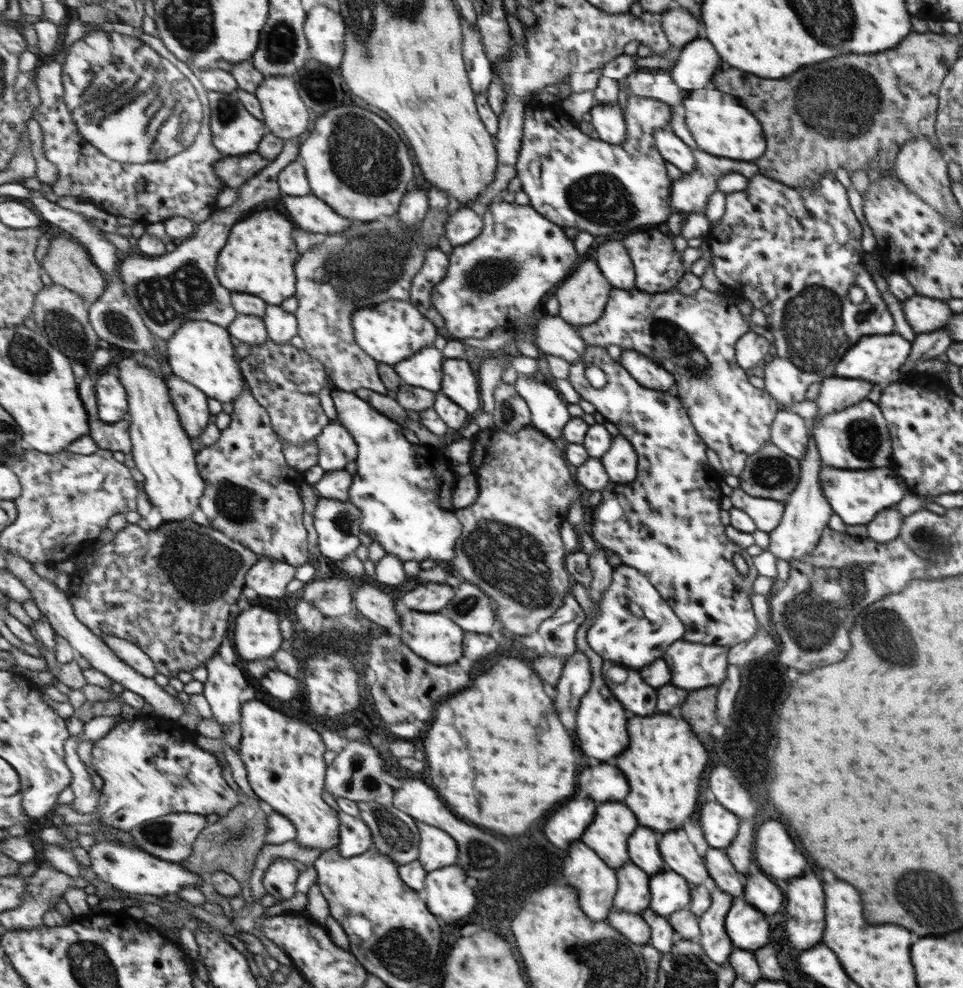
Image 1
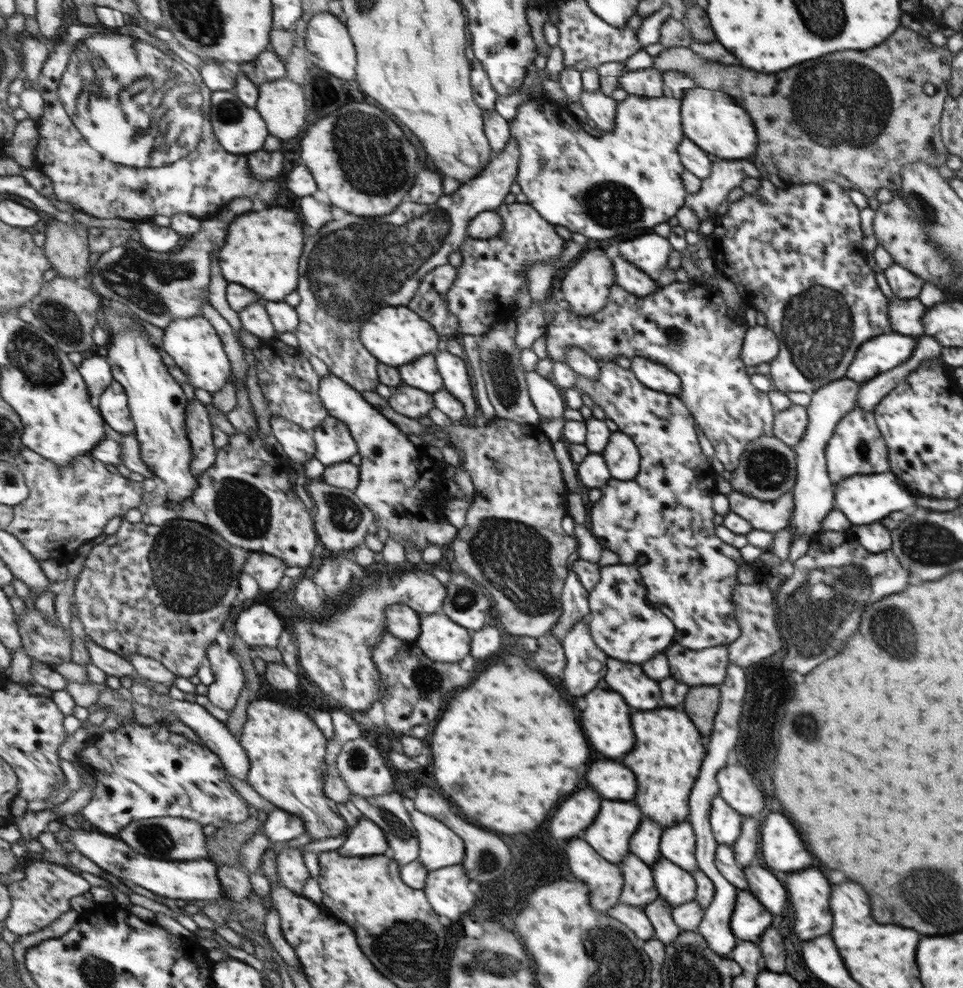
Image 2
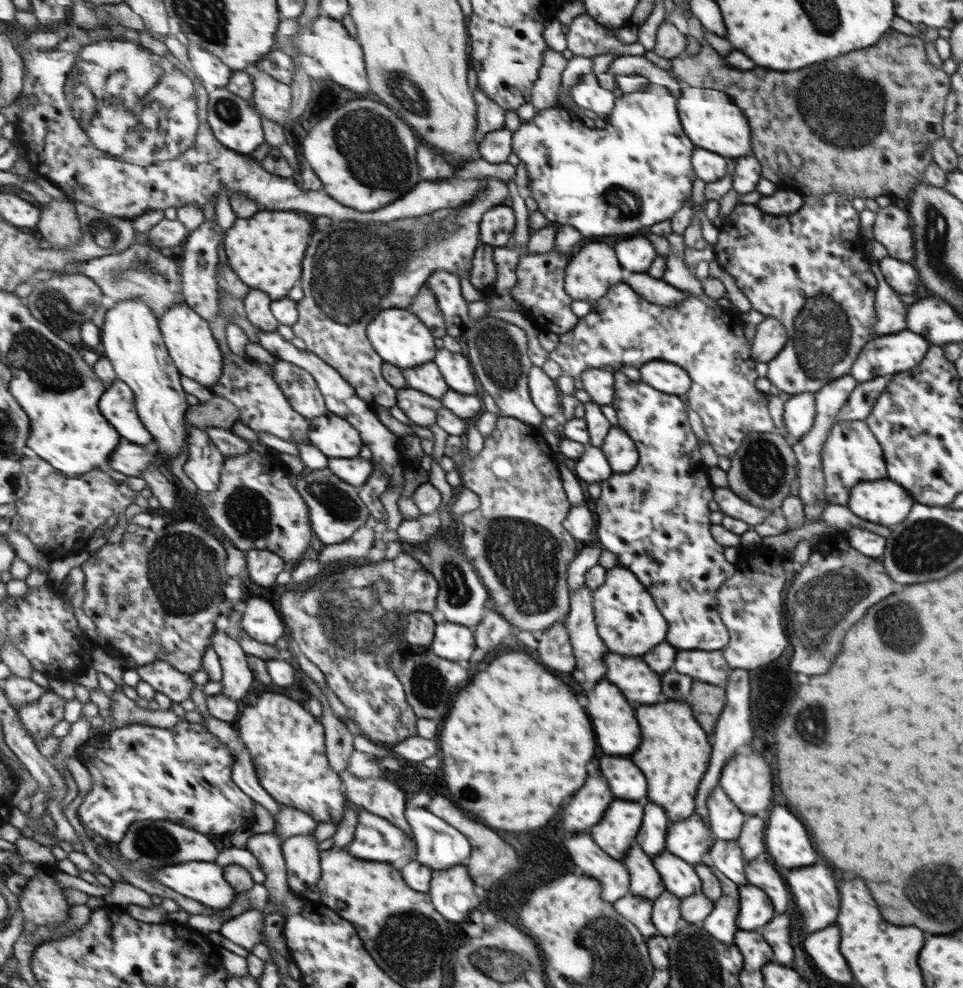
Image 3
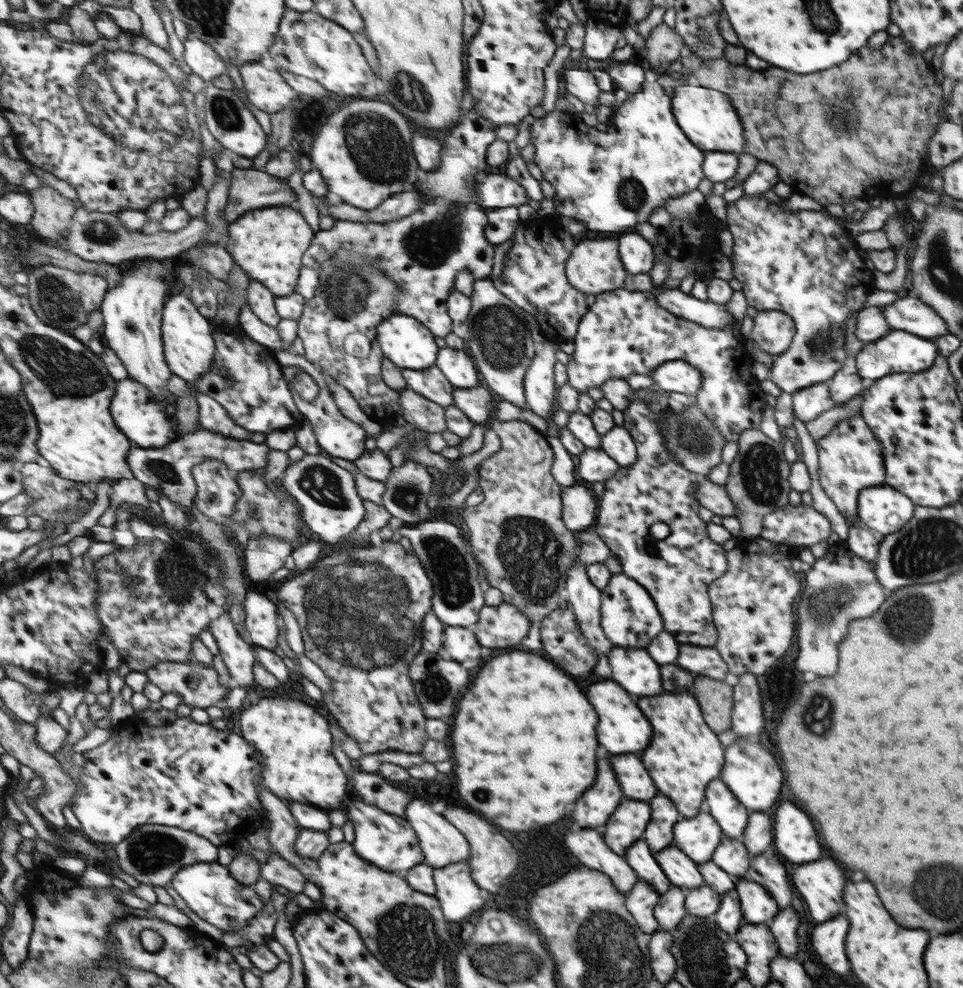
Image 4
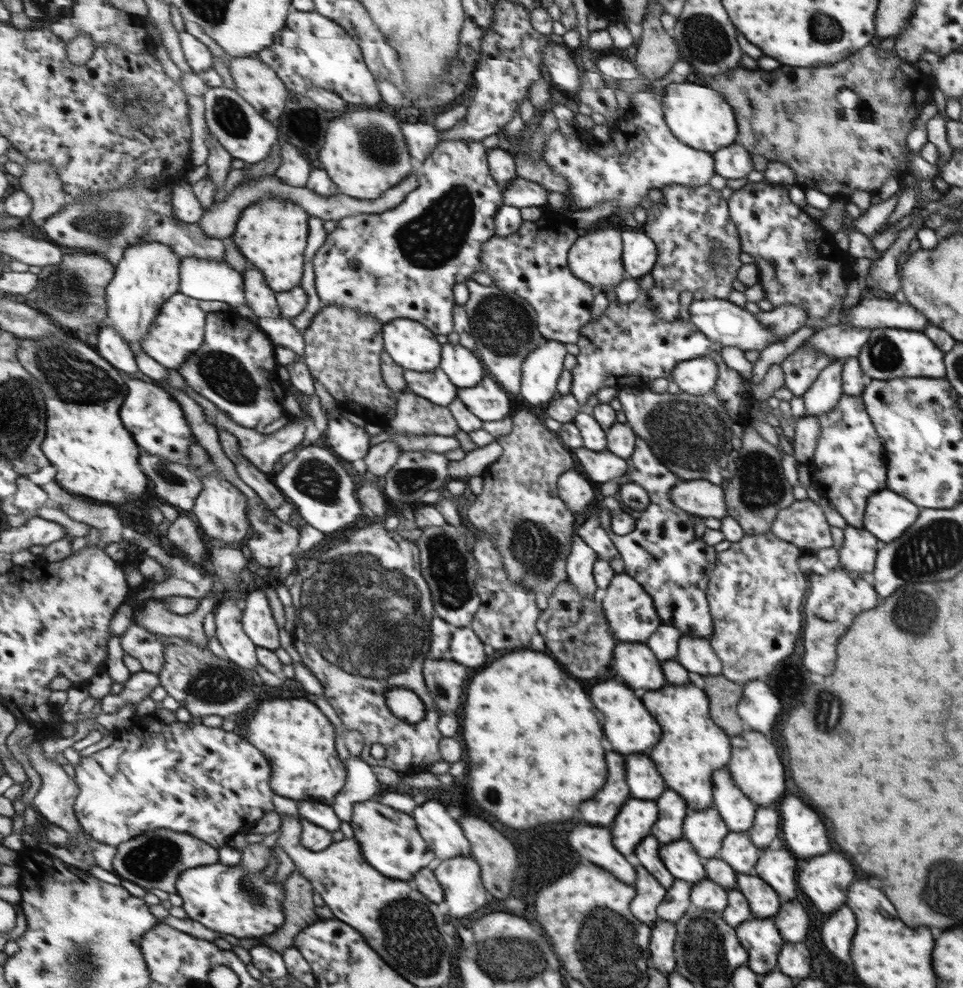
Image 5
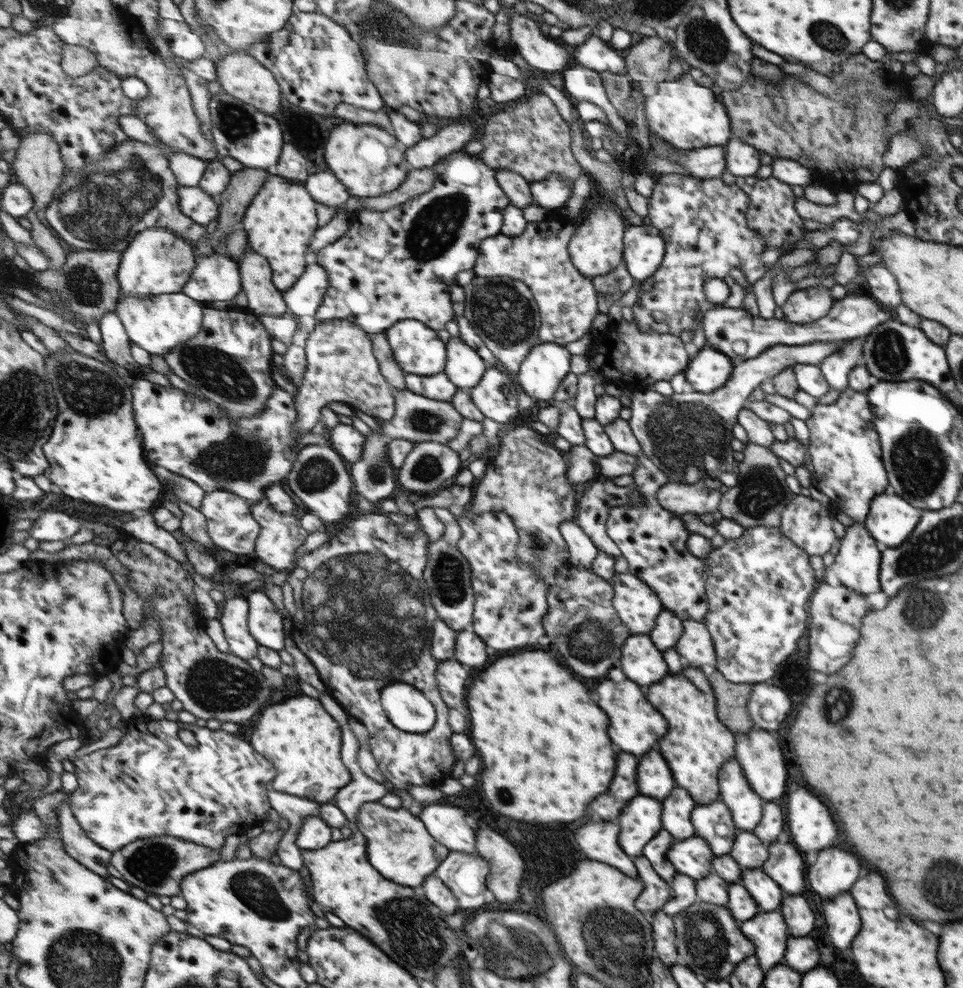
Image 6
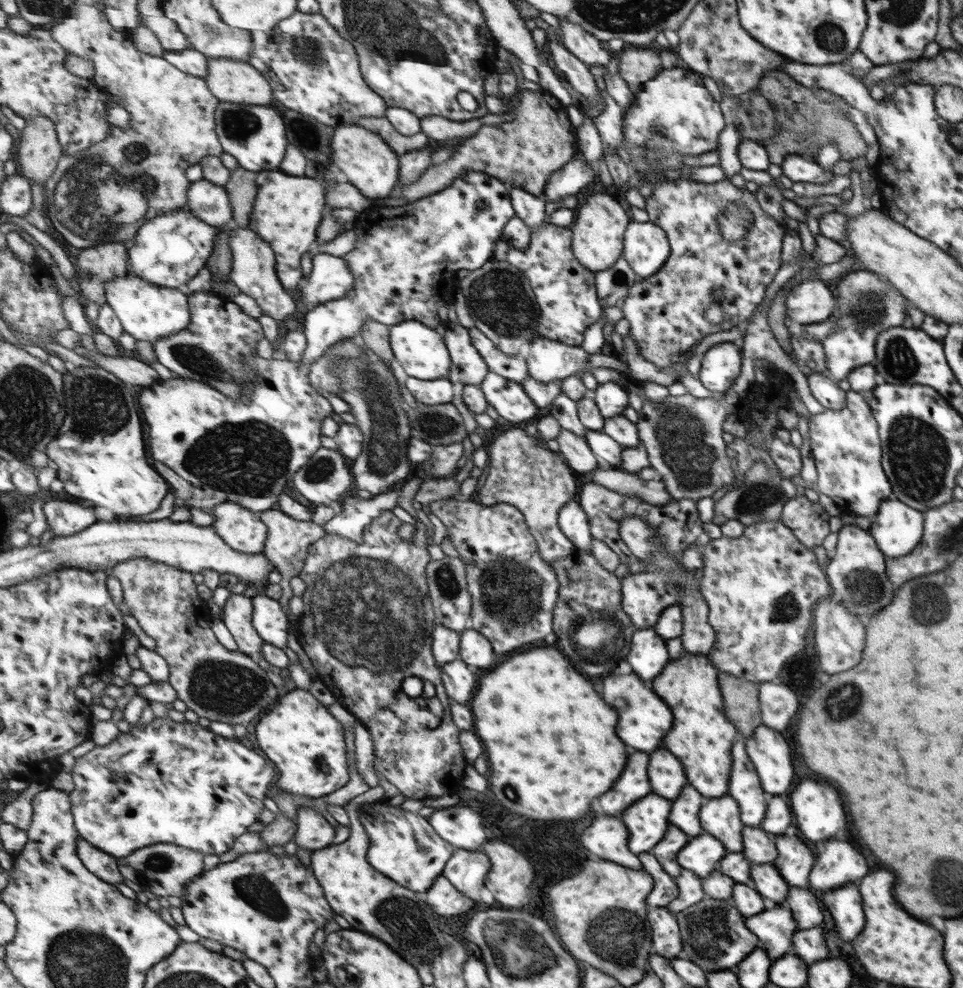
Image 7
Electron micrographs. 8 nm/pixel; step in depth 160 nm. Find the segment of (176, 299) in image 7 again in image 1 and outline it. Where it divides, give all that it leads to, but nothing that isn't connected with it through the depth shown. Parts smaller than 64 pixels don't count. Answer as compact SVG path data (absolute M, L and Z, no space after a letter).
M208 320L184 322L167 340L168 360L172 372L183 380L197 385L205 394L221 403L235 403L242 395L244 372L235 353L235 343L227 328Z

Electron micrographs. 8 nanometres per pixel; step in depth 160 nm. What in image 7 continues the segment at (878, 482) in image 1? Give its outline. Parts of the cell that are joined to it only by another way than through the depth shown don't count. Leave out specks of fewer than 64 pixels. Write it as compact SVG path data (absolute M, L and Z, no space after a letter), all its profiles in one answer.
M895 498L882 500L876 512L875 520L871 522L867 531L875 538L879 550L884 553L885 557L905 557L915 549L915 546L920 541L922 535L922 513Z

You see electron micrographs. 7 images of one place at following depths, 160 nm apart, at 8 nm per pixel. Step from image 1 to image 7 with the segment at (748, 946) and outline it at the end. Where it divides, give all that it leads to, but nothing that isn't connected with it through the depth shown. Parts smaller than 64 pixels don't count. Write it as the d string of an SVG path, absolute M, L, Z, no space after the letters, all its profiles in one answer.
M769 863L751 865L749 884L761 895L761 898L765 898L774 906L783 902L787 896L785 880L779 876L777 868Z

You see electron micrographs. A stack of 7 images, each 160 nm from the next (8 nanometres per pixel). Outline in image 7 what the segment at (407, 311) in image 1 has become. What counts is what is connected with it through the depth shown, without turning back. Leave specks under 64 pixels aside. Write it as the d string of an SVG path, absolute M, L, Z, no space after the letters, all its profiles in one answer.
M406 320L404 323L390 326L390 341L399 364L409 377L421 380L437 380L450 375L453 369L452 356L444 335L419 320Z

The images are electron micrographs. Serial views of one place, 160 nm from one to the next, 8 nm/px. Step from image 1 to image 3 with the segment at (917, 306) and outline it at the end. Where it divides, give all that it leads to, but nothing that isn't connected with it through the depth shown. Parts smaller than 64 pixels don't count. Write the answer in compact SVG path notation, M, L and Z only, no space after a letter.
M869 258L869 267L877 278L877 290L875 294L876 321L872 324L873 336L877 334L893 334L906 328L906 306L887 284L879 270L875 259Z

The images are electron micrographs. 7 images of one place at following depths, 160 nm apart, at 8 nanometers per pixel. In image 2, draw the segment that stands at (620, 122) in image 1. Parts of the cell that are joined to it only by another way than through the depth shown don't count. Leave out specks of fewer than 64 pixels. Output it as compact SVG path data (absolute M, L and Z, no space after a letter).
M601 89L582 91L578 94L585 114L596 125L598 131L609 132L614 127L614 110L616 101L601 92Z

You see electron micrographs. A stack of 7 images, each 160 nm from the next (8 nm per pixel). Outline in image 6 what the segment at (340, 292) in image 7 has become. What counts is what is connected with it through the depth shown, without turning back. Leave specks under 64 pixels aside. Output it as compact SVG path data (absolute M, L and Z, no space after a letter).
M315 262L306 268L304 275L289 292L283 292L284 299L289 305L290 312L297 317L315 317L329 287L330 276L327 269L321 263Z

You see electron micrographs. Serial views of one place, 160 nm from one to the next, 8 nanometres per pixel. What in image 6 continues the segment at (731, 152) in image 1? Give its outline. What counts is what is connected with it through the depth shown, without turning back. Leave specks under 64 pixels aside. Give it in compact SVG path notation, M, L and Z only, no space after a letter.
M685 72L678 80L657 83L655 94L644 97L642 105L648 130L680 151L725 145L731 136L724 104L719 104L708 87L695 84Z

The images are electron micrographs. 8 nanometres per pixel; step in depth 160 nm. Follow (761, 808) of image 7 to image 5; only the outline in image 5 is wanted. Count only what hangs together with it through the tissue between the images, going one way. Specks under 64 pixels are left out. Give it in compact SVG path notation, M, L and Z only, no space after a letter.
M719 769L712 775L713 807L720 813L729 831L745 833L752 825L755 803L741 792L727 769Z

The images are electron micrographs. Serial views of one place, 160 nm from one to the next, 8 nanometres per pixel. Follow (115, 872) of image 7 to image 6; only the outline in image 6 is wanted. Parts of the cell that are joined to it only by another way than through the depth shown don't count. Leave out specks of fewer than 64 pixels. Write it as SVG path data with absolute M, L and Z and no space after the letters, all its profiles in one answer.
M68 798L58 806L60 834L64 840L66 850L82 865L108 879L110 875L107 864L112 862L114 853L99 846L92 838L89 838L89 835L74 815L70 802L71 800Z

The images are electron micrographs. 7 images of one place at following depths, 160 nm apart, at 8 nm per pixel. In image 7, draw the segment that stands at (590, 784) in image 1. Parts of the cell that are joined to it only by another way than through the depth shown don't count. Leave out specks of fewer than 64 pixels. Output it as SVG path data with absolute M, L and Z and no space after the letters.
M665 748L653 752L653 764L649 764L649 776L653 776L653 790L667 800L677 798L685 786L685 774L679 760Z

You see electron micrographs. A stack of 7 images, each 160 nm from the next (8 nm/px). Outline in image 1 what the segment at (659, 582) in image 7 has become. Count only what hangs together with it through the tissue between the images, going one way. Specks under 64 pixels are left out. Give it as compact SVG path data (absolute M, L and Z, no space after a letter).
M620 564L612 568L610 585L598 600L599 614L586 631L585 642L603 661L639 670L660 658L671 642L683 638L684 623L659 598L655 588L636 568Z

